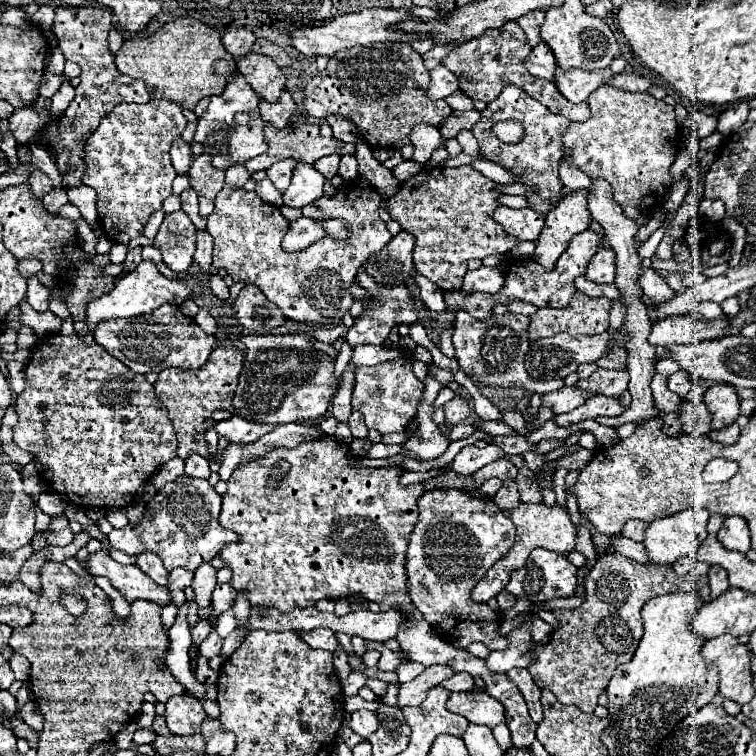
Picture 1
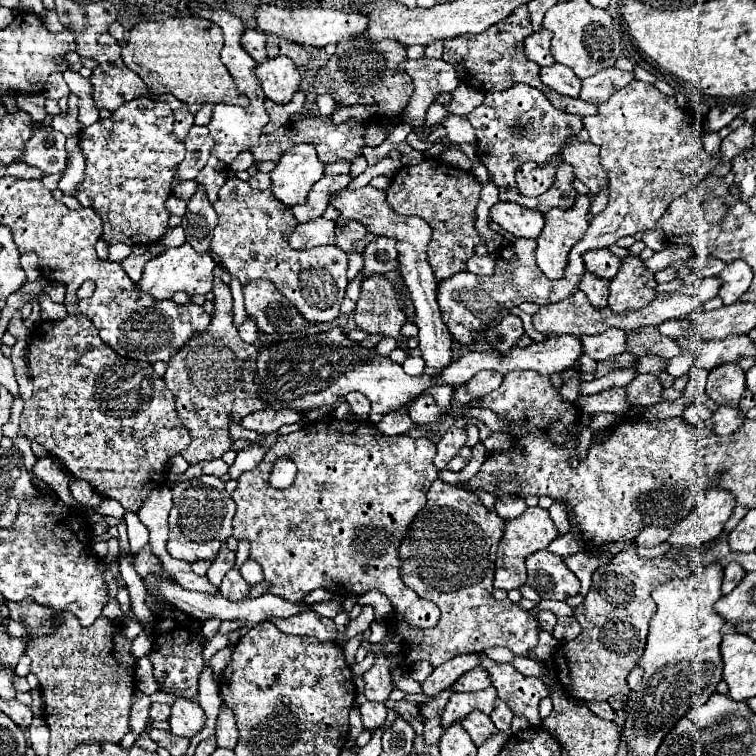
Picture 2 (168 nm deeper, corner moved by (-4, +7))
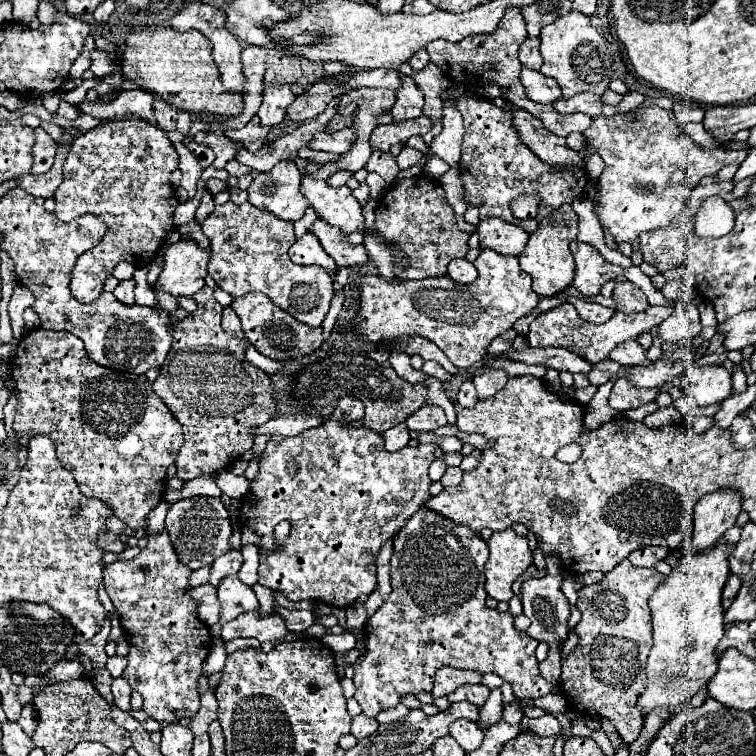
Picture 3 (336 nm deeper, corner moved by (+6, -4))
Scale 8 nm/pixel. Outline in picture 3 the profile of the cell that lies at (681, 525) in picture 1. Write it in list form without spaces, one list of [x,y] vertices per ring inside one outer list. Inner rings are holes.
[[[719,488],[705,494],[695,508],[695,530],[691,544],[697,550],[707,550],[719,542],[741,512],[741,496],[733,488]]]

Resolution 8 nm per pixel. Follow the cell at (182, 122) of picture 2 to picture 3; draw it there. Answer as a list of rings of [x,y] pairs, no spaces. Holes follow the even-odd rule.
[[[161,98],[153,100],[153,114],[155,120],[159,124],[161,130],[175,130],[175,120],[177,120],[177,110],[173,106],[169,106],[167,102],[163,102]]]

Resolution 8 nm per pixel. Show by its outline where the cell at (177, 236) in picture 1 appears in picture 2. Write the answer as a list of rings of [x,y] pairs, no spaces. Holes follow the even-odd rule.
[[[179,225],[179,227],[173,227],[161,241],[163,241],[165,247],[179,247],[179,245],[183,245],[183,243],[185,243],[183,227],[181,227],[181,225]]]

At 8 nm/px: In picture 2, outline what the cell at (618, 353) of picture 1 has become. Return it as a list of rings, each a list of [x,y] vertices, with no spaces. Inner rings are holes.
[[[607,329],[603,337],[583,337],[583,351],[595,361],[603,361],[611,355],[619,355],[625,351],[627,333],[623,329]]]

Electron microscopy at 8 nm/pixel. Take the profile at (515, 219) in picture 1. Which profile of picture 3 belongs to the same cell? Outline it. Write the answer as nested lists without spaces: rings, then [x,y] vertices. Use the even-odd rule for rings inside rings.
[[[501,218],[481,220],[481,224],[477,226],[477,234],[483,250],[489,248],[493,252],[513,256],[519,256],[529,240],[529,234],[521,226],[503,222]]]

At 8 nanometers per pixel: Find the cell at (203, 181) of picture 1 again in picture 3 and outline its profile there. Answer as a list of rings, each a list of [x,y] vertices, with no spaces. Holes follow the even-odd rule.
[[[205,192],[203,198],[201,198],[201,204],[199,204],[199,208],[197,208],[197,214],[195,214],[195,222],[201,224],[201,222],[213,212],[213,208],[215,208],[215,204],[213,204],[213,196],[211,196],[209,192]]]

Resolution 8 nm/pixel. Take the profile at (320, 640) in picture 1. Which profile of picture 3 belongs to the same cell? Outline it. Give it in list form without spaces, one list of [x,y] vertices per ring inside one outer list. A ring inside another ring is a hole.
[[[257,612],[241,614],[229,624],[221,626],[221,638],[225,642],[235,640],[235,638],[257,638],[259,642],[279,642],[287,636],[287,628],[281,616],[269,614],[261,616]]]

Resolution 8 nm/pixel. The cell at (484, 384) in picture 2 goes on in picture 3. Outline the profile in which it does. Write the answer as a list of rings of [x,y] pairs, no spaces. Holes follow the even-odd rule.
[[[479,366],[473,376],[473,382],[477,388],[477,398],[485,400],[485,398],[493,396],[507,384],[507,380],[509,380],[509,376],[505,370],[497,370],[491,366]]]

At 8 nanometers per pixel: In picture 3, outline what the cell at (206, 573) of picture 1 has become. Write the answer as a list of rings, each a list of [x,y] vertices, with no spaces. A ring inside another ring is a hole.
[[[229,550],[227,554],[219,556],[215,562],[213,562],[213,570],[211,570],[211,584],[213,586],[219,586],[221,578],[229,576],[229,574],[237,574],[239,568],[243,564],[243,556],[239,550]]]

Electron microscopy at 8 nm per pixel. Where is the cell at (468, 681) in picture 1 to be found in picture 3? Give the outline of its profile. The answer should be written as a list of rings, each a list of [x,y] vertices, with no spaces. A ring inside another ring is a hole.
[[[467,684],[467,686],[461,686],[461,688],[457,688],[453,694],[449,694],[447,696],[449,698],[449,702],[461,702],[461,700],[467,700],[467,702],[471,702],[471,704],[475,704],[477,708],[481,708],[485,702],[487,702],[487,698],[489,698],[489,688],[487,686],[483,686],[483,684]]]

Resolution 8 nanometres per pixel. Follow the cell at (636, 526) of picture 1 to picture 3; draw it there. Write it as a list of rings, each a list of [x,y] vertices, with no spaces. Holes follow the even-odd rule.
[[[647,546],[637,552],[631,552],[629,560],[633,566],[655,566],[659,560],[663,560],[667,556],[667,552],[669,550],[661,548],[661,546]]]

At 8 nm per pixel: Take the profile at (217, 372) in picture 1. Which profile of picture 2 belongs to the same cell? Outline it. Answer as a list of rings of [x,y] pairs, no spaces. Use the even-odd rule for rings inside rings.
[[[215,277],[213,295],[215,315],[211,317],[211,329],[203,337],[195,337],[195,341],[183,345],[183,349],[167,363],[163,377],[167,389],[175,395],[177,415],[191,433],[191,443],[181,453],[189,465],[205,459],[219,459],[231,449],[229,419],[235,417],[235,421],[239,421],[241,417],[265,407],[255,393],[257,347],[245,343],[233,325],[233,299],[229,285]]]

